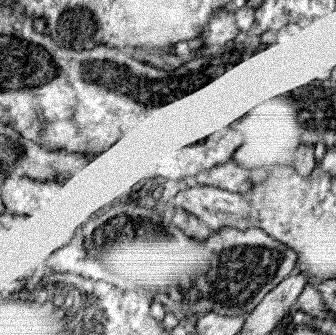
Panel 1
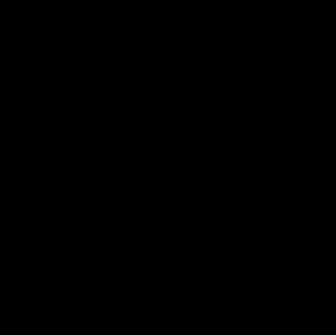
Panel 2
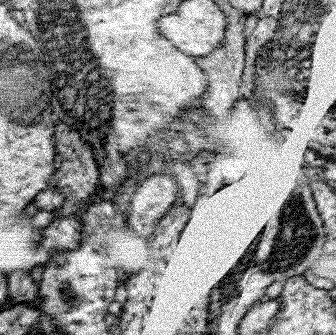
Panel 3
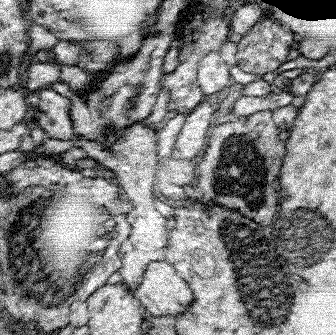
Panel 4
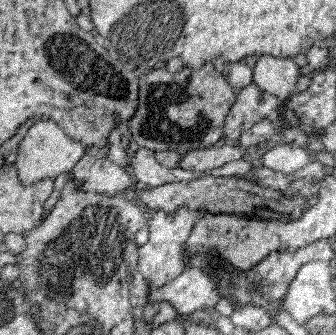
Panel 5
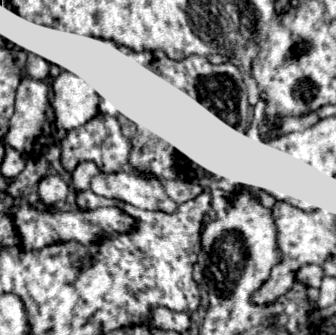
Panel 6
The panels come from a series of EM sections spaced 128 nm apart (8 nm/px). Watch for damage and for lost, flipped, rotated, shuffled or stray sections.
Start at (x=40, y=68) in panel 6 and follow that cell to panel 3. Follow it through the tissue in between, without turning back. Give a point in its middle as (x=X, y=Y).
(x=21, y=286)

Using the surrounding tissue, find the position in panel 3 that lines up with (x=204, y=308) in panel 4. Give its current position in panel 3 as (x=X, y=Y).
(x=129, y=8)

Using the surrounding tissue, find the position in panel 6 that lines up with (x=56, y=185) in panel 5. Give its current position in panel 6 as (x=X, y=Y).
(x=281, y=217)

